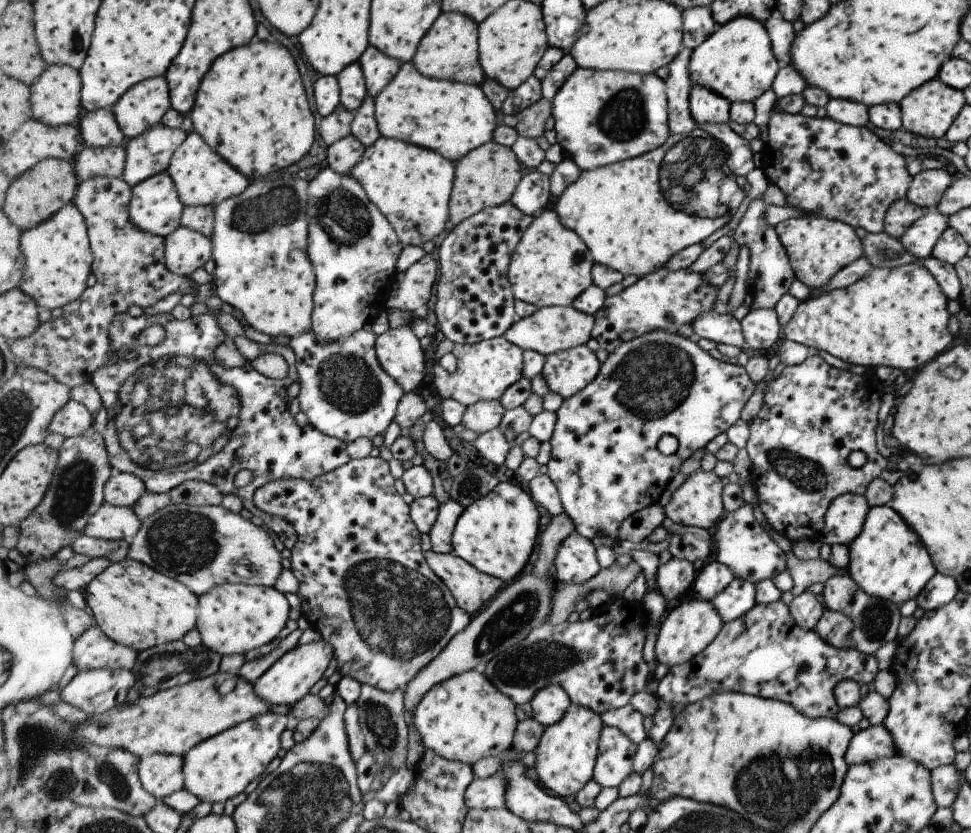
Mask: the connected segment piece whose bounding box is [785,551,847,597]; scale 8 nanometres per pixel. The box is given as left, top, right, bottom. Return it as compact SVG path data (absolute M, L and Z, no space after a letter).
M791 551L786 553L786 571L790 574L793 586L790 590L793 597L807 591L807 587L813 583L824 583L835 575L847 574L845 569L833 566L833 563L817 557L813 560L799 560Z

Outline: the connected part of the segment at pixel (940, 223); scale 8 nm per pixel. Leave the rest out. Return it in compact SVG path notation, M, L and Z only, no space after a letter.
M931 209L914 220L912 225L904 230L899 240L907 252L918 259L926 259L947 227L948 215L941 214L937 209Z

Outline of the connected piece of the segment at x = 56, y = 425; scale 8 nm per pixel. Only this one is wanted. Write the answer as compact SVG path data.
M71 399L55 415L50 424L50 432L58 432L65 437L85 434L94 426L95 414L82 402Z

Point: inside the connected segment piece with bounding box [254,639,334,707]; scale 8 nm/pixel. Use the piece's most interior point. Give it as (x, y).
(290, 679)

